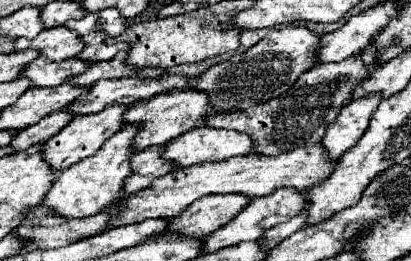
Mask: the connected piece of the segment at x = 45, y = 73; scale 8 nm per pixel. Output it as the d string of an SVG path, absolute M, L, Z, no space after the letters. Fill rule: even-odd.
M79 56L67 58L63 62L47 62L45 58L37 58L21 72L21 76L27 76L33 82L33 86L59 86L67 78L83 74L87 66L91 66L91 62L85 62Z

